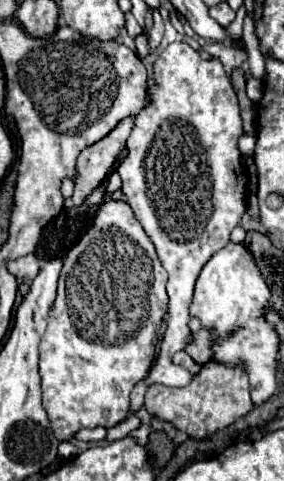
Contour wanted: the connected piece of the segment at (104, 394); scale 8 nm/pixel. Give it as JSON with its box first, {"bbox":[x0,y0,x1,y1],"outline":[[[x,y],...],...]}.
{"bbox":[40,200,168,442],"outline":[[[104,200],[98,208],[98,214],[92,222],[92,226],[88,228],[88,232],[78,240],[76,246],[72,246],[72,250],[68,252],[64,266],[62,266],[62,274],[58,280],[58,296],[56,302],[48,314],[48,328],[44,332],[44,338],[40,342],[40,370],[42,370],[42,402],[44,402],[44,410],[48,414],[50,426],[52,430],[56,430],[56,438],[60,442],[64,440],[74,440],[76,432],[80,432],[82,428],[96,428],[96,426],[104,426],[104,428],[112,428],[118,422],[122,422],[128,412],[130,412],[130,392],[132,388],[148,374],[150,366],[152,366],[152,356],[158,344],[158,328],[162,324],[162,318],[166,316],[168,310],[168,296],[166,296],[166,282],[168,282],[168,274],[162,268],[154,244],[150,242],[150,238],[146,236],[146,232],[142,230],[140,222],[136,220],[132,208],[122,202],[122,200]]]}

